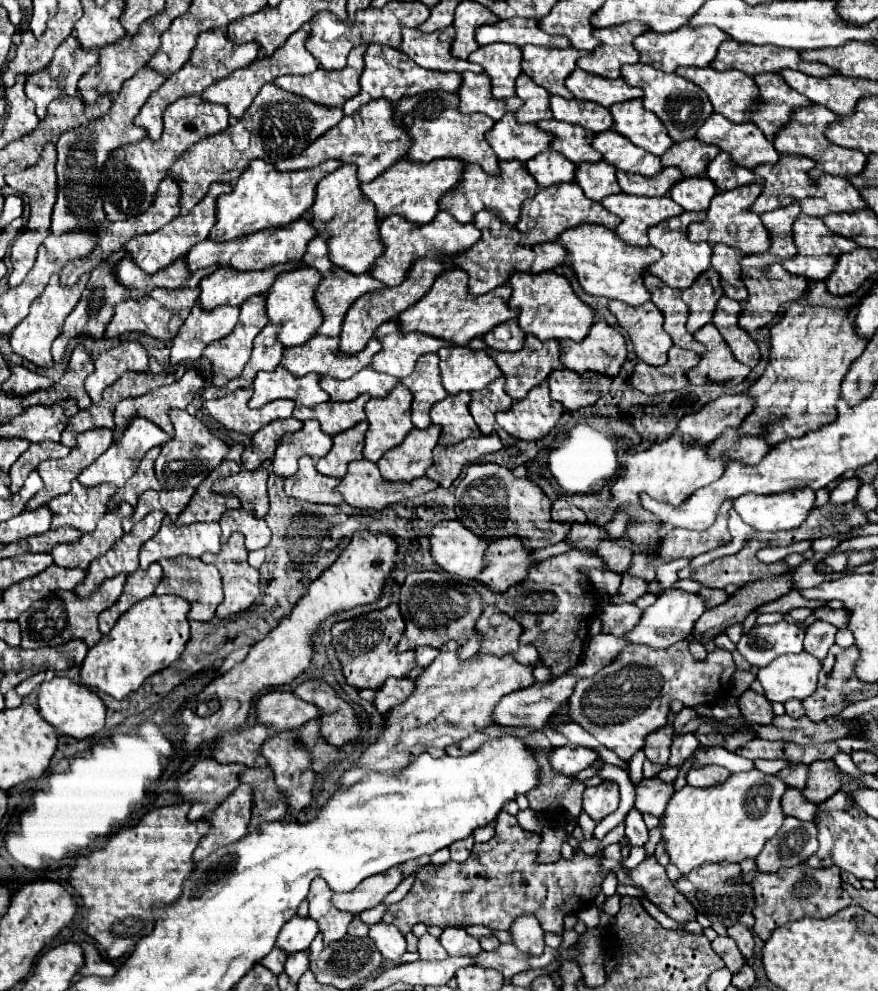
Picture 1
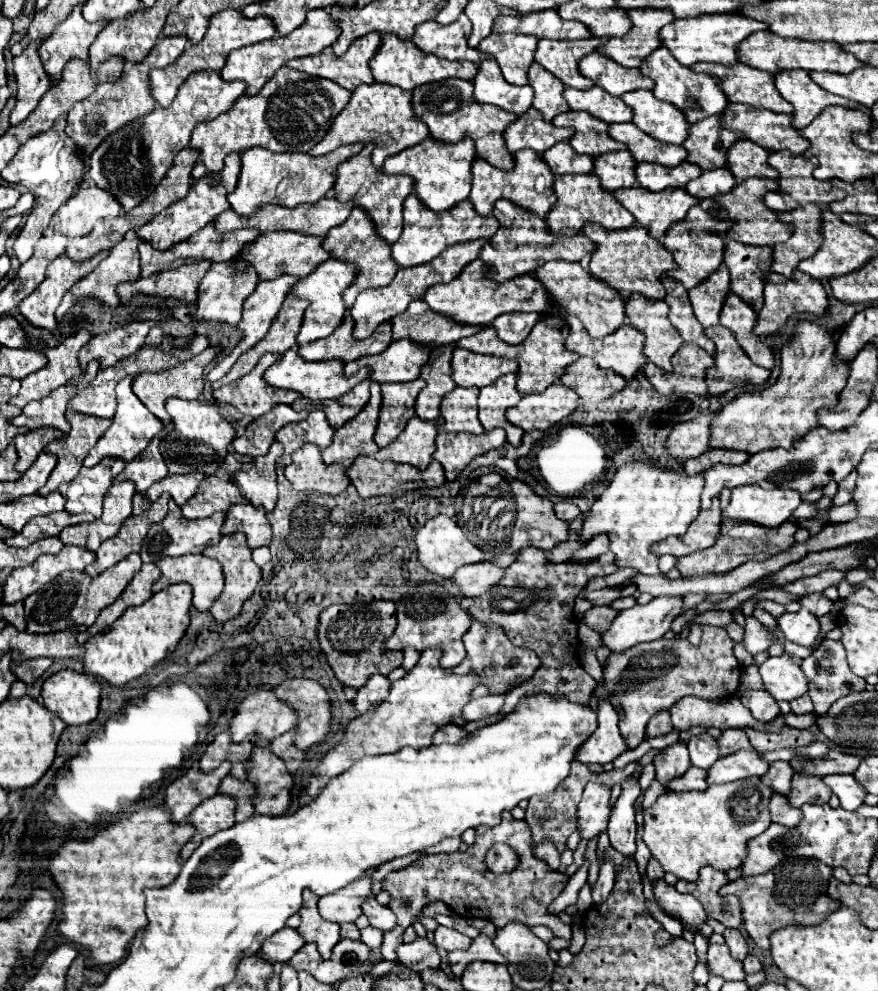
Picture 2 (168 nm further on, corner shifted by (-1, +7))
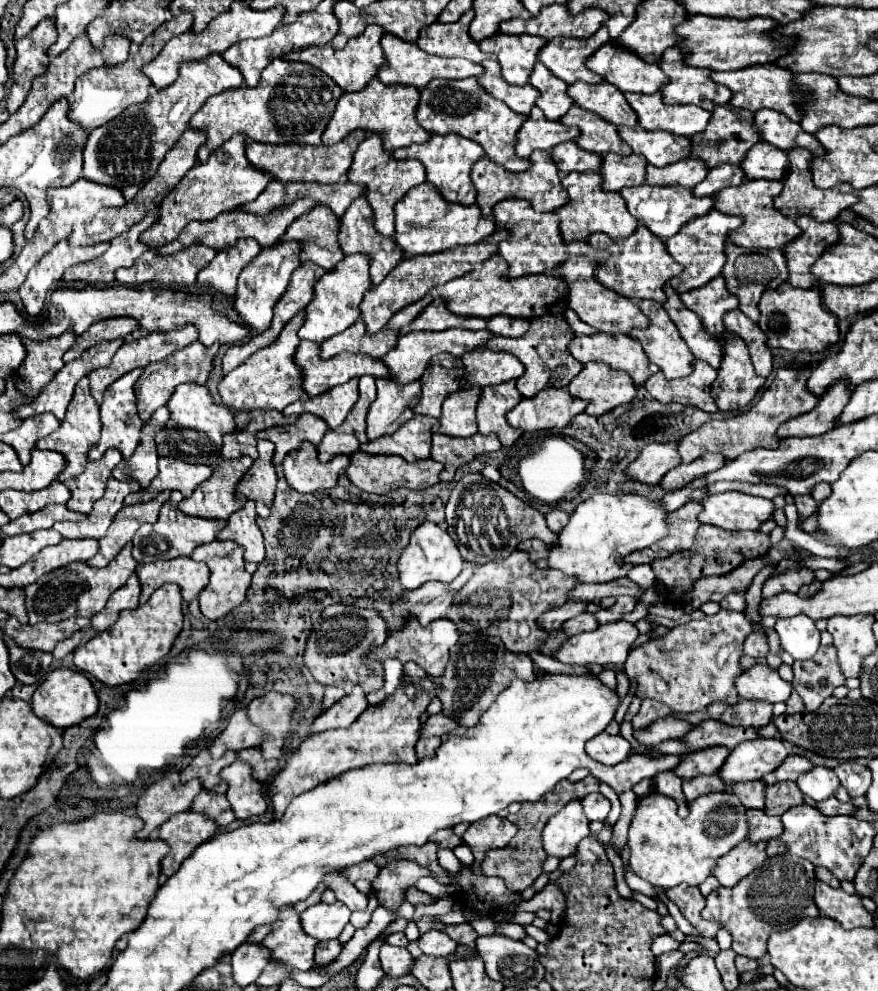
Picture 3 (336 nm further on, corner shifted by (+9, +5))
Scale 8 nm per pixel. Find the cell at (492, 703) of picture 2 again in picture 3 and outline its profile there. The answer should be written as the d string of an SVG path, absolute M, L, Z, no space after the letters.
M430 715L428 721L420 727L420 737L440 737L444 733L452 733L456 727L456 721L452 721L450 717L442 717L438 715Z

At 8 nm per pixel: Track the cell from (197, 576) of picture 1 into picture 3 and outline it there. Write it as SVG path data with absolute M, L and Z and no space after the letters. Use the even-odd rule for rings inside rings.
M178 557L172 561L142 563L136 567L136 575L142 585L140 603L146 603L154 593L154 589L158 589L166 581L180 585L184 601L192 601L206 587L208 567L204 563L196 563L190 557ZM140 567L142 567L142 573L140 573Z

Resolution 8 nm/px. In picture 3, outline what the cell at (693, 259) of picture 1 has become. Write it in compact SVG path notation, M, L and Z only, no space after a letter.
M712 209L712 211L709 211L706 215L697 217L682 226L680 233L676 233L674 237L670 237L670 239L666 241L668 253L670 253L672 257L676 257L678 263L684 265L682 275L674 277L674 279L670 281L670 285L672 285L678 293L684 293L684 291L702 287L702 285L706 285L708 281L712 281L714 277L718 277L718 275L722 273L724 263L726 263L724 247L726 247L728 233L732 233L734 229L738 229L742 223L744 223L742 217L732 217L732 215L726 215L716 209Z

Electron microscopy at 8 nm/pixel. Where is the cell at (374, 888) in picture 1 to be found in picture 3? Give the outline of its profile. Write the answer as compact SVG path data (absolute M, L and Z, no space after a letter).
M316 903L300 913L300 923L306 935L318 941L330 941L340 935L344 925L350 921L350 909L342 903Z

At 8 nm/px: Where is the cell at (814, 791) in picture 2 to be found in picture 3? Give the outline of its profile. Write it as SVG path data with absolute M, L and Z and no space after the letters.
M784 781L772 787L766 787L766 805L764 813L766 815L782 815L788 807L800 805L804 801L802 791L798 789L796 783Z

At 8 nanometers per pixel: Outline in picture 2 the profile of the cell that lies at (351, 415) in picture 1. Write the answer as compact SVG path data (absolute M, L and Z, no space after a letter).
M362 381L352 391L348 391L348 395L342 395L340 399L324 401L324 403L314 403L314 407L322 409L326 413L330 427L338 429L346 421L356 417L360 409L368 403L368 399L370 399L370 381Z

